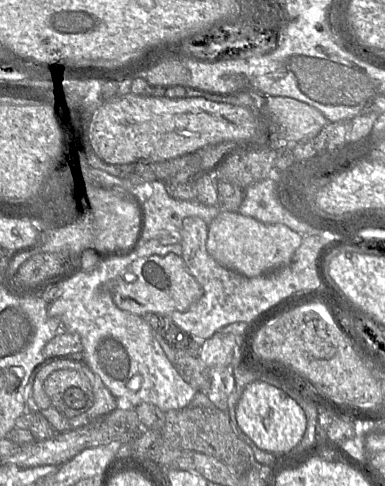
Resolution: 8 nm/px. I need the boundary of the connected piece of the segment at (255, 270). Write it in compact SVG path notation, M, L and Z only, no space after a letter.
M221 210L208 224L207 251L227 269L246 277L257 277L290 262L302 236L283 224L267 224L239 212Z

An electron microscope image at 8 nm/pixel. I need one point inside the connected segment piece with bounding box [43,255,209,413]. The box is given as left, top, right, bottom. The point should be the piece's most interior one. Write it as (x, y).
(120, 347)

